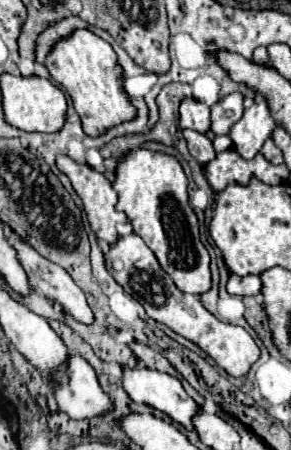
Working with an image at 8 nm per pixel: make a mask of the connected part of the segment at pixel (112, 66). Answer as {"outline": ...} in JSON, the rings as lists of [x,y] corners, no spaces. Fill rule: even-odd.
{"outline":[[[77,30],[69,38],[57,42],[45,66],[51,72],[53,80],[69,92],[87,136],[101,136],[109,128],[129,122],[137,116],[137,108],[131,104],[129,96],[123,90],[123,68],[117,60],[115,50],[93,32]]]}

